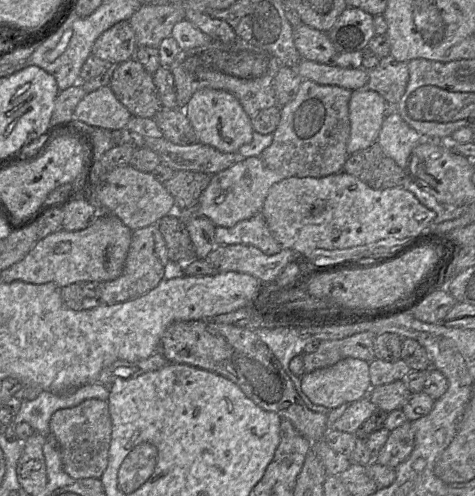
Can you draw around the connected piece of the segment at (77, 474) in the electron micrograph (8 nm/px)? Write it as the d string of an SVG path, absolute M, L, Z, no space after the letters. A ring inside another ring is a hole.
M88 399L72 408L57 410L49 422L58 442L63 471L75 480L100 479L108 466L112 422L107 401Z

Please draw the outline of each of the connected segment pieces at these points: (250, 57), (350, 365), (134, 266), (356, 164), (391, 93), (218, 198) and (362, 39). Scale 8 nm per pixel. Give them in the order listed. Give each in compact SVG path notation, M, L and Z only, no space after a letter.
M237 37L230 43L211 40L205 45L181 50L169 69L174 78L178 108L184 109L196 91L210 88L232 94L252 118L259 111L277 105L273 79L280 67L280 61L272 54Z
M348 357L337 363L301 376L301 387L316 405L335 409L355 402L369 393L369 362Z
M156 224L134 230L121 275L115 280L100 282L100 297L95 303L114 305L141 297L157 287L171 271L180 267L169 261L165 241Z
M377 141L369 147L349 155L343 171L378 190L401 186L407 174L384 153Z
M389 54L381 58L377 66L368 70L368 76L365 88L379 93L388 104L397 104L409 81L408 62L398 61Z
M248 157L233 166L211 176L207 188L193 206L178 210L179 218L185 223L189 219L205 216L216 227L233 227L242 220L261 212L270 187L285 179L284 175L267 167L261 157Z
M347 7L326 33L337 53L367 49L369 41L376 35L373 16L355 7Z

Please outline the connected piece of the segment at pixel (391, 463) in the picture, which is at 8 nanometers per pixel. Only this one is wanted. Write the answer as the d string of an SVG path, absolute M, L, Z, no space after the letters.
M406 422L391 431L374 461L381 465L395 468L410 456L413 448L414 433L411 422Z

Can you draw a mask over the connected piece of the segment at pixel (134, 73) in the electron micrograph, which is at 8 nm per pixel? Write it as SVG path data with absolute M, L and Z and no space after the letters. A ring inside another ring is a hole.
M135 58L112 65L114 65L114 68L109 85L116 98L128 109L132 116L154 118L162 107L154 84L153 74L147 72Z

